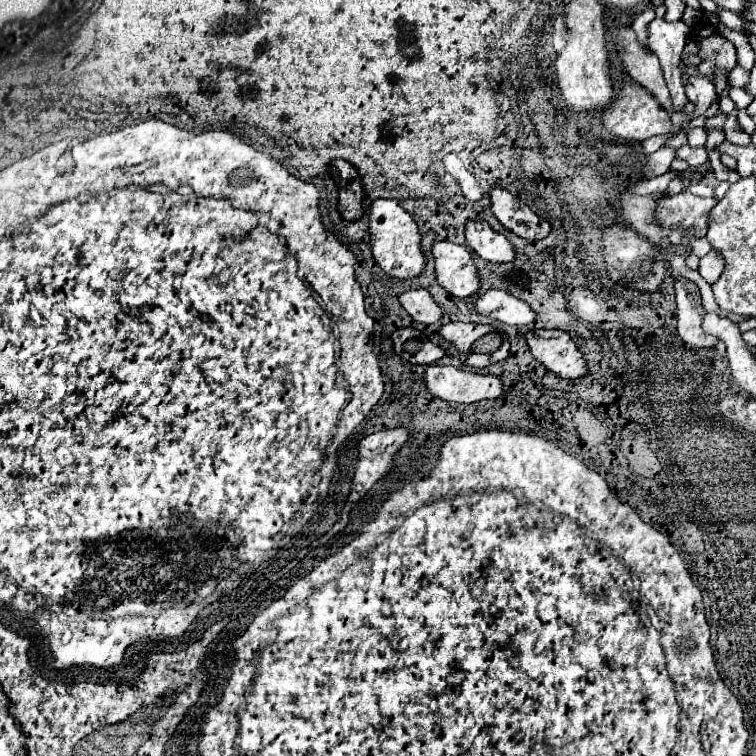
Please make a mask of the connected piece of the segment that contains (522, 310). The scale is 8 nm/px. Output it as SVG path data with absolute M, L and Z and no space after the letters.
M491 289L477 297L475 311L507 325L531 325L535 321L535 311L531 311L527 303L499 289Z

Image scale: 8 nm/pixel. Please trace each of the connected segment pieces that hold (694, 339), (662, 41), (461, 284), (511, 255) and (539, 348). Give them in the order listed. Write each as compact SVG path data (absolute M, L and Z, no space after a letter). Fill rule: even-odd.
M689 279L675 281L675 297L677 297L677 333L679 337L697 347L715 347L717 337L705 333L701 329L703 323L703 309L699 307L699 299L695 295L697 285Z
M653 19L647 25L647 45L653 49L659 57L667 87L671 91L675 109L683 109L685 105L685 91L683 91L683 79L681 79L681 61L679 55L685 47L685 39L689 35L689 27L683 21L665 21L665 19Z
M439 241L431 249L435 257L437 283L453 297L465 299L479 289L477 269L471 253L463 245L451 241Z
M467 221L465 241L471 251L485 261L507 263L515 259L515 249L509 239L501 233L495 233L487 221Z
M529 329L525 333L525 341L531 355L555 375L563 379L577 379L587 375L585 359L575 341L569 339L567 331Z

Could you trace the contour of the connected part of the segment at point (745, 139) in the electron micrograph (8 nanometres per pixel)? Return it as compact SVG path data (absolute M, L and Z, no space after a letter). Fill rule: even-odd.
M734 109L727 115L727 120L724 126L725 138L732 144L747 146L751 143L751 136L743 131L736 129L738 123L738 110Z

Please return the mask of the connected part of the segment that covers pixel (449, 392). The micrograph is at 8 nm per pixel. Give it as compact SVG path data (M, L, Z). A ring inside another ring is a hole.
M429 365L423 373L423 379L433 397L457 405L497 399L503 395L503 383L499 381L499 377L481 375L457 367Z

